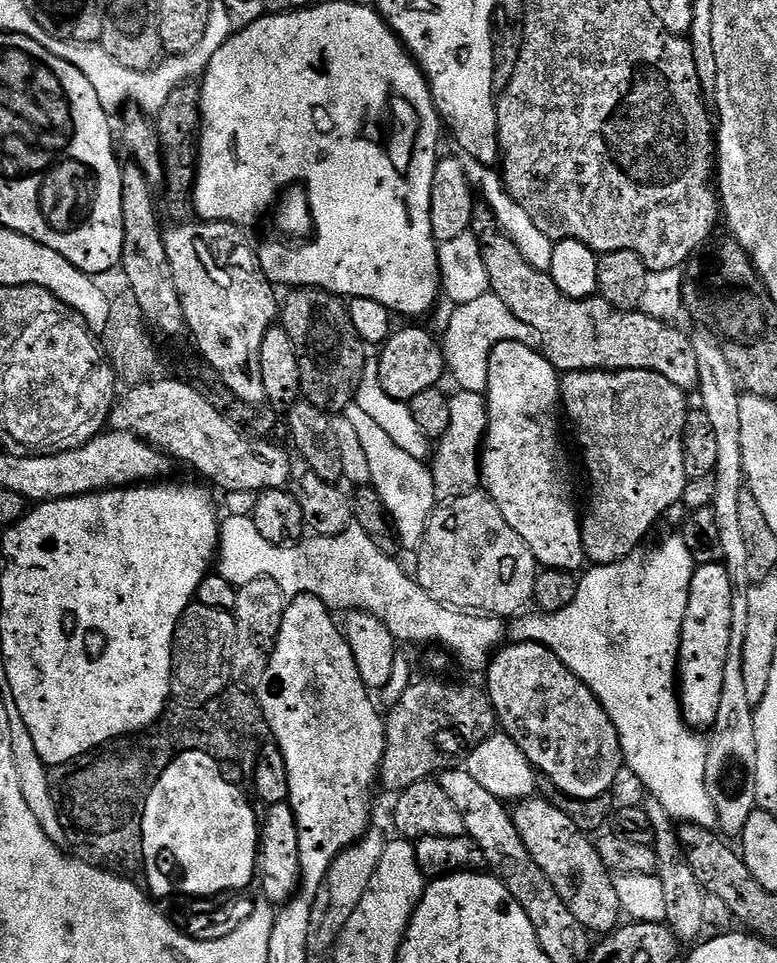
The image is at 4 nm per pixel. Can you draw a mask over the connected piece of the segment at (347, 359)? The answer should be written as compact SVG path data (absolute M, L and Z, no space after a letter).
M294 288L287 294L289 296L286 298L284 296L282 300L282 326L286 334L290 334L290 342L296 351L303 399L327 414L343 413L344 408L357 399L356 391L364 380L364 351L366 351L363 338L358 334L358 330L354 330L354 322L350 322L345 297L324 292L321 288Z

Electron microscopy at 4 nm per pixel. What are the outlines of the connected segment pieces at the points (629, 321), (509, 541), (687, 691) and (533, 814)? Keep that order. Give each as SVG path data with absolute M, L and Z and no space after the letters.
M487 206L473 207L471 231L480 240L480 249L482 250L482 258L486 262L486 270L488 271L488 287L491 295L502 298L502 302L506 302L506 306L510 311L512 311L522 322L526 322L526 326L530 326L530 330L538 330L544 356L556 367L557 372L567 374L570 372L621 372L622 370L650 370L651 372L657 372L666 378L670 378L670 382L674 382L674 386L678 386L679 388L691 390L691 388L695 389L697 387L699 382L699 372L697 355L694 352L694 346L692 345L692 337L687 331L684 333L683 330L680 329L680 326L677 326L676 324L668 324L665 320L659 320L658 318L650 318L644 312L639 310L635 312L623 312L621 308L616 308L610 302L603 300L603 298L575 300L566 294L562 294L562 290L558 290L558 286L552 281L552 277L549 273L540 272L538 269L535 269L534 266L532 266L530 262L522 256L518 250L518 246L514 244L506 233L501 231L499 225L496 223L495 217L492 215L491 209Z
M477 490L457 500L441 503L428 520L423 543L418 549L414 575L416 581L440 604L466 612L486 616L512 618L519 608L524 608L533 599L536 590L538 565L530 546L510 530L510 522L502 518L502 510L490 499L488 493Z
M720 562L697 565L688 591L678 661L680 710L689 725L715 725L718 704L722 702L722 672L726 670L726 654L730 650L732 610L733 584L727 566Z
M529 798L511 809L511 817L532 860L545 872L554 890L564 900L570 914L589 933L611 934L622 917L622 892L614 881L613 873L602 862L595 843L562 814L552 801Z

